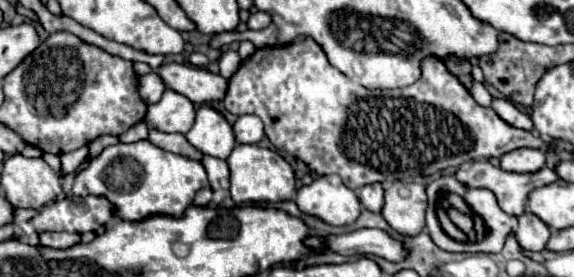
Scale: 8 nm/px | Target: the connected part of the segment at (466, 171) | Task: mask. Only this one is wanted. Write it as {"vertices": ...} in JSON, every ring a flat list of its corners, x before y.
{"vertices":[[480,159,480,161,474,161,472,166,469,167,469,162,464,162,459,166,456,171,456,179,460,183,464,183,466,187,474,187,474,189,490,189,496,199,498,199,498,205,502,211,510,213,510,215,522,215,526,211,526,195,532,191,532,189,538,189,538,187,544,187,544,185,550,185,558,179,556,171,548,169,548,167,542,167,540,171,536,173,510,173,510,171,502,171,500,167,494,167,492,163,488,163,486,159]]}

